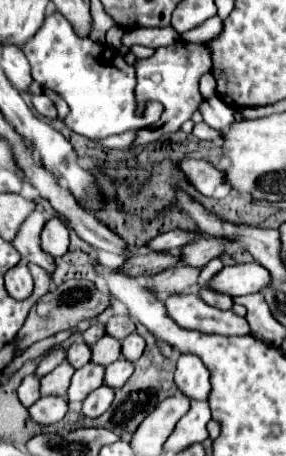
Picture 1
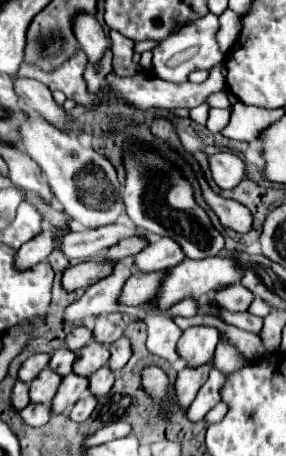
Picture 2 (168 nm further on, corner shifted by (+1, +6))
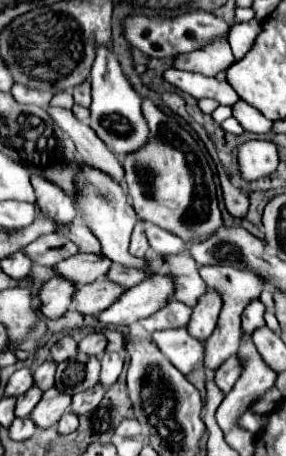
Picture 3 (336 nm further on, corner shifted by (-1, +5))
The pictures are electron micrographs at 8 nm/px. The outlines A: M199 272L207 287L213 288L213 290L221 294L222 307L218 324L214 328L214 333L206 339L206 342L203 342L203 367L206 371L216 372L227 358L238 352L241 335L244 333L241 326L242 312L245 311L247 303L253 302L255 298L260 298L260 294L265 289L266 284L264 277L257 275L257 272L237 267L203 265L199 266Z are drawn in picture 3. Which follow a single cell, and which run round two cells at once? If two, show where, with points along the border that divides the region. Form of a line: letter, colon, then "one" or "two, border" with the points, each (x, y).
A: one

